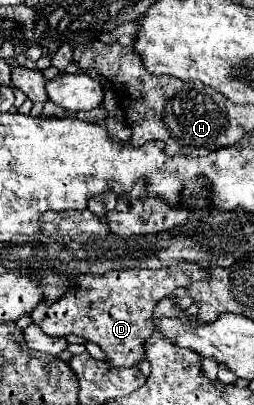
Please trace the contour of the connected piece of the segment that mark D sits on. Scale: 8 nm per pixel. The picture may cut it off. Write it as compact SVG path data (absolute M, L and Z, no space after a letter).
M178 263L176 267L148 271L110 271L106 275L78 275L76 287L70 289L62 299L52 305L38 305L32 311L34 323L52 337L80 335L90 343L96 343L106 355L108 361L116 367L134 367L144 355L144 343L154 333L152 329L152 311L164 297L174 297L178 287L186 287L194 281L206 277L206 271L196 263Z

